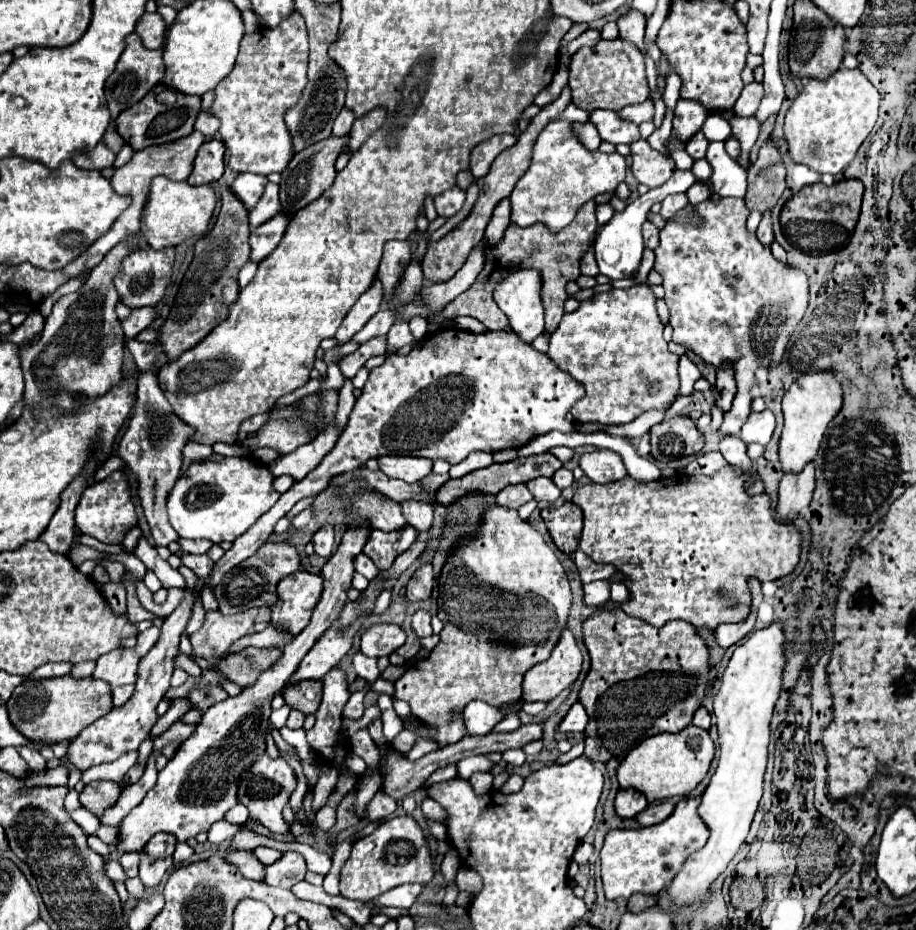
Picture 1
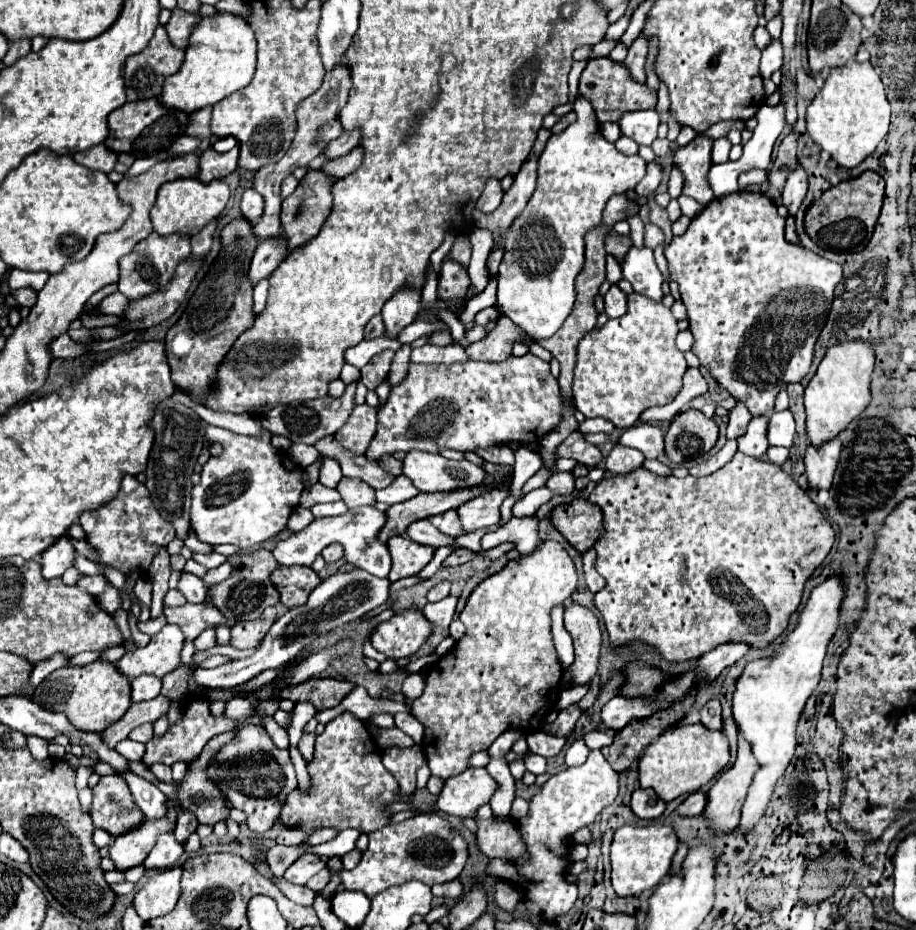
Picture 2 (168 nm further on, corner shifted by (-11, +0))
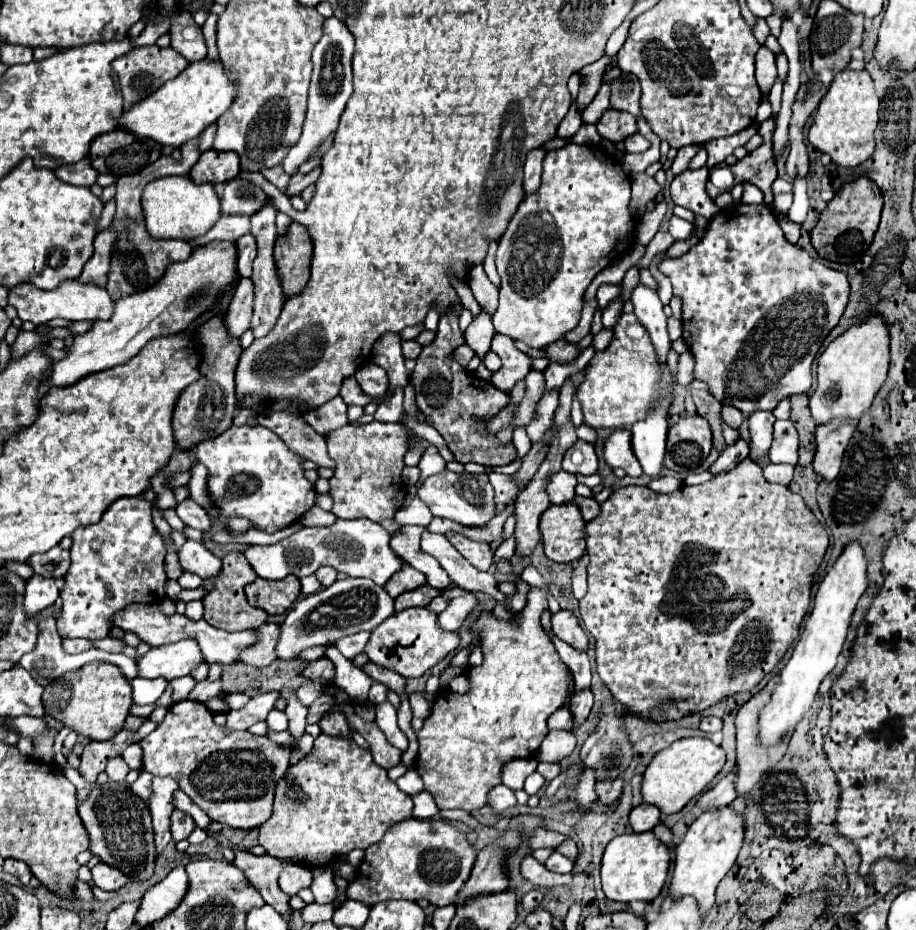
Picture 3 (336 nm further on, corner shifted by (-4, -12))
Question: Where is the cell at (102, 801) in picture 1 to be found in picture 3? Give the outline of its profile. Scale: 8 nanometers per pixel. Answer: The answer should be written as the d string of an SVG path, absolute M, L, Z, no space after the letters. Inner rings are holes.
M109 780L103 786L95 786L89 796L79 804L79 816L89 834L91 846L89 850L107 866L115 866L123 870L131 880L147 880L155 874L157 850L155 850L155 834L151 826L149 806L131 792L131 788L123 782Z

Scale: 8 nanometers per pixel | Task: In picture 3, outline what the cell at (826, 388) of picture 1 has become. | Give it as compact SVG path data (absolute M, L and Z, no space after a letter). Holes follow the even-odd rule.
M873 312L871 320L863 320L861 324L853 324L847 332L835 338L827 350L819 356L819 384L809 400L809 408L817 424L825 424L831 418L861 418L875 394L881 390L887 370L889 370L889 328L887 320Z

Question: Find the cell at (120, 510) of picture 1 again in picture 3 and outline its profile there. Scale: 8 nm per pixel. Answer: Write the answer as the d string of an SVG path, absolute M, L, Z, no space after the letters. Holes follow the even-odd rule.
M119 498L103 514L97 524L83 529L83 541L77 542L73 534L71 546L71 568L65 574L65 588L61 590L63 610L57 618L57 632L61 638L105 638L111 630L111 618L117 610L133 602L161 602L165 598L167 574L163 568L165 544L157 534L151 520L151 502L143 498Z

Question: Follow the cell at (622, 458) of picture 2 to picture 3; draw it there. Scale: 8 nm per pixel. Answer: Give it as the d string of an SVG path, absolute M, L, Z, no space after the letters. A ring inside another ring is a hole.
M631 428L629 430L615 430L605 442L605 462L611 468L623 468L629 476L641 476L643 470L635 454L631 454Z

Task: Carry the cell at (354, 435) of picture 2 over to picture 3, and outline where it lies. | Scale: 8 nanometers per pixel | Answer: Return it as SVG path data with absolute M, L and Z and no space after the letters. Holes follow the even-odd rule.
M371 422L365 426L343 426L327 434L329 456L335 460L335 476L331 482L333 514L337 518L367 518L381 524L391 536L401 532L395 522L395 496L405 488L403 484L403 456L407 454L407 430L401 424Z

